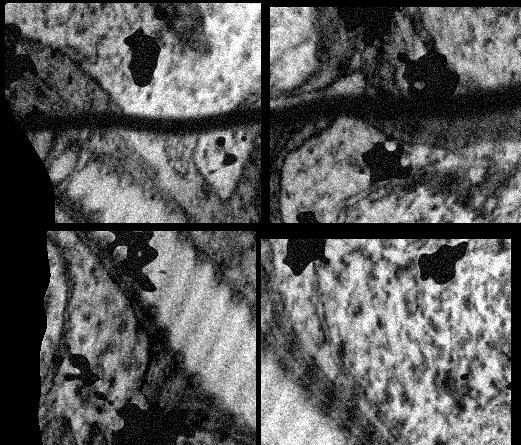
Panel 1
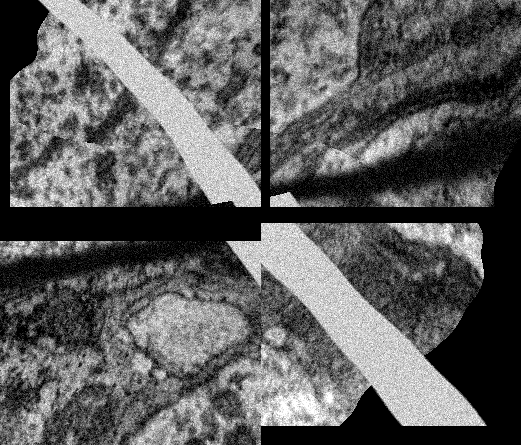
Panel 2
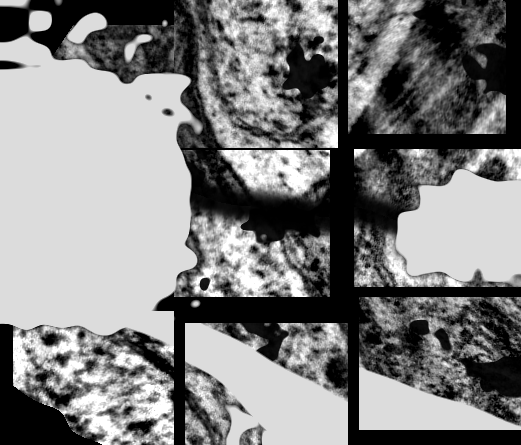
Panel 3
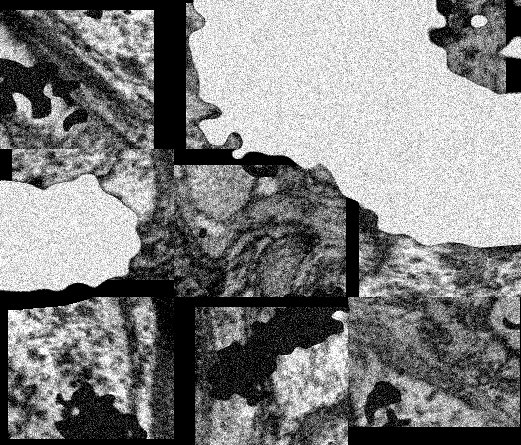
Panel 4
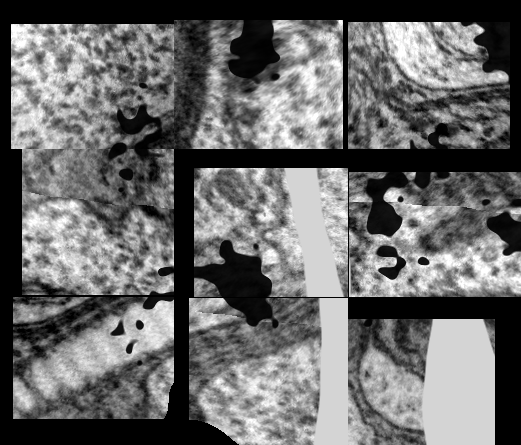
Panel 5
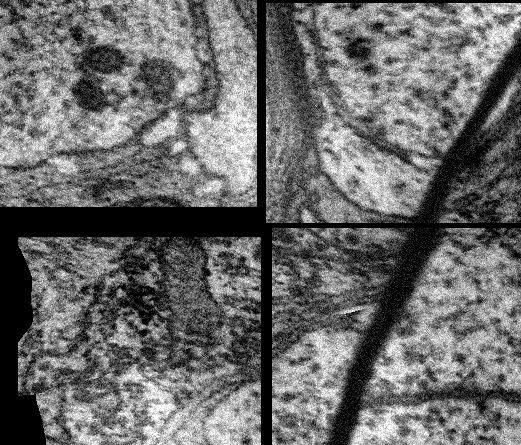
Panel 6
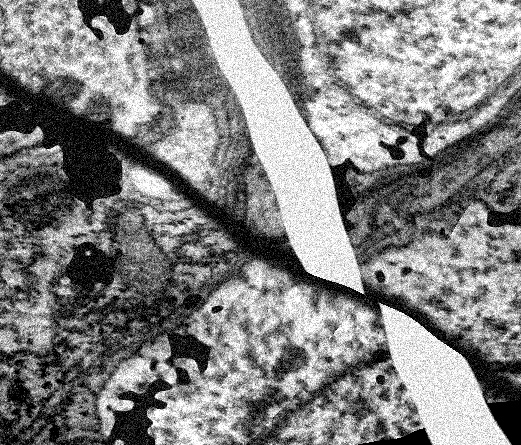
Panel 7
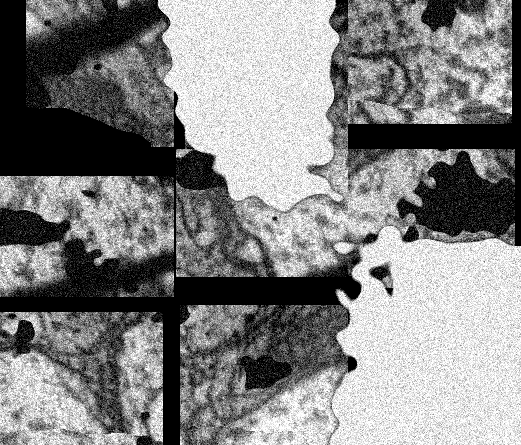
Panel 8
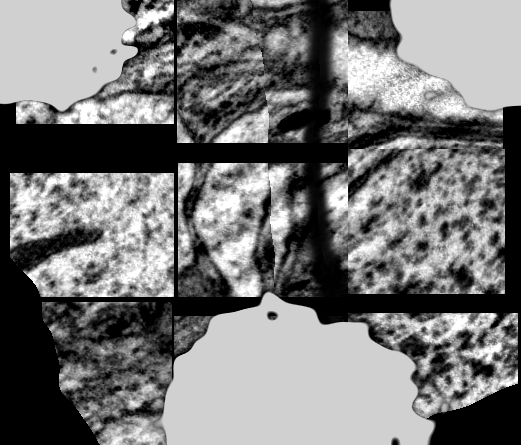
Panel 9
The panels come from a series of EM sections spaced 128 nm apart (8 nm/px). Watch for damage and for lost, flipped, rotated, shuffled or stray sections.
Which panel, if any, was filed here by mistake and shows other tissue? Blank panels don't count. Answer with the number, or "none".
8

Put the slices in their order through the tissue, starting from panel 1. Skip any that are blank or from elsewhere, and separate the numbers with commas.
1, 9, 5, 4, 6, 7, 2, 3

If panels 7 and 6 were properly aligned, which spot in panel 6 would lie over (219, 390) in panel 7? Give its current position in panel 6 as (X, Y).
(312, 407)

